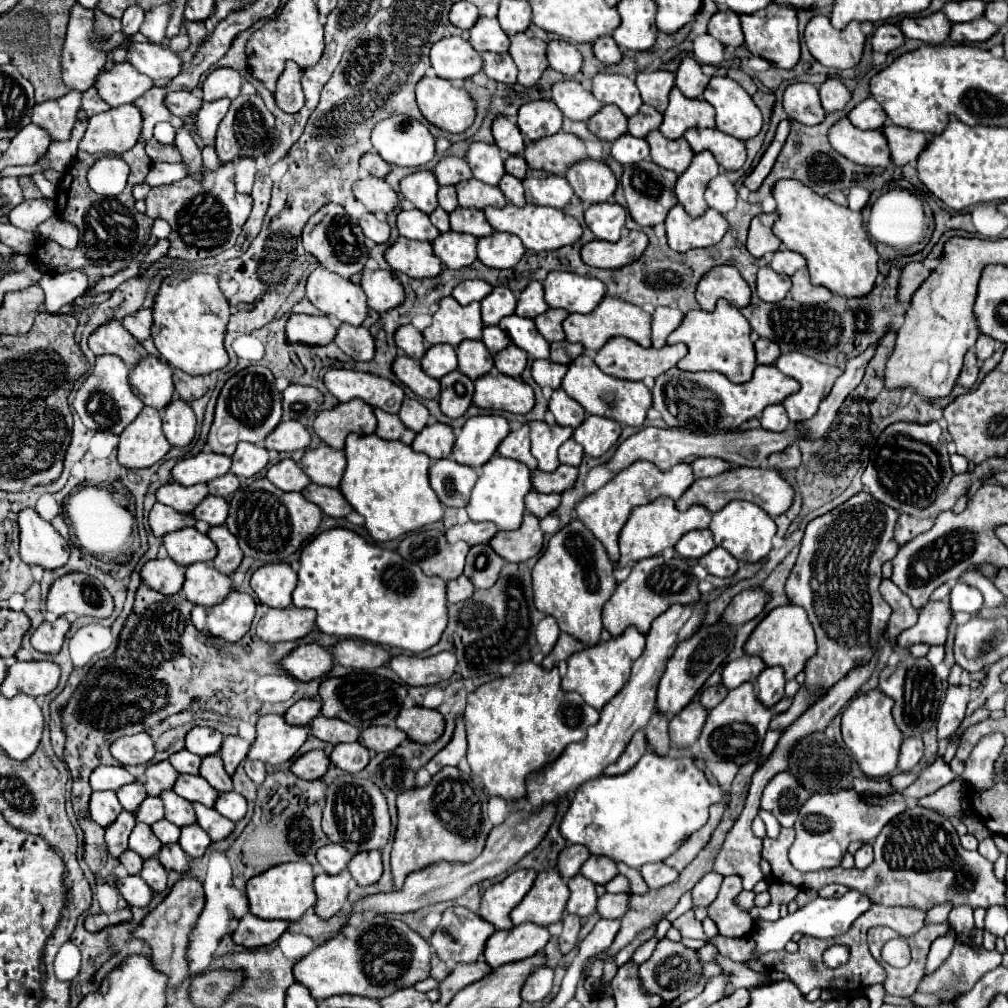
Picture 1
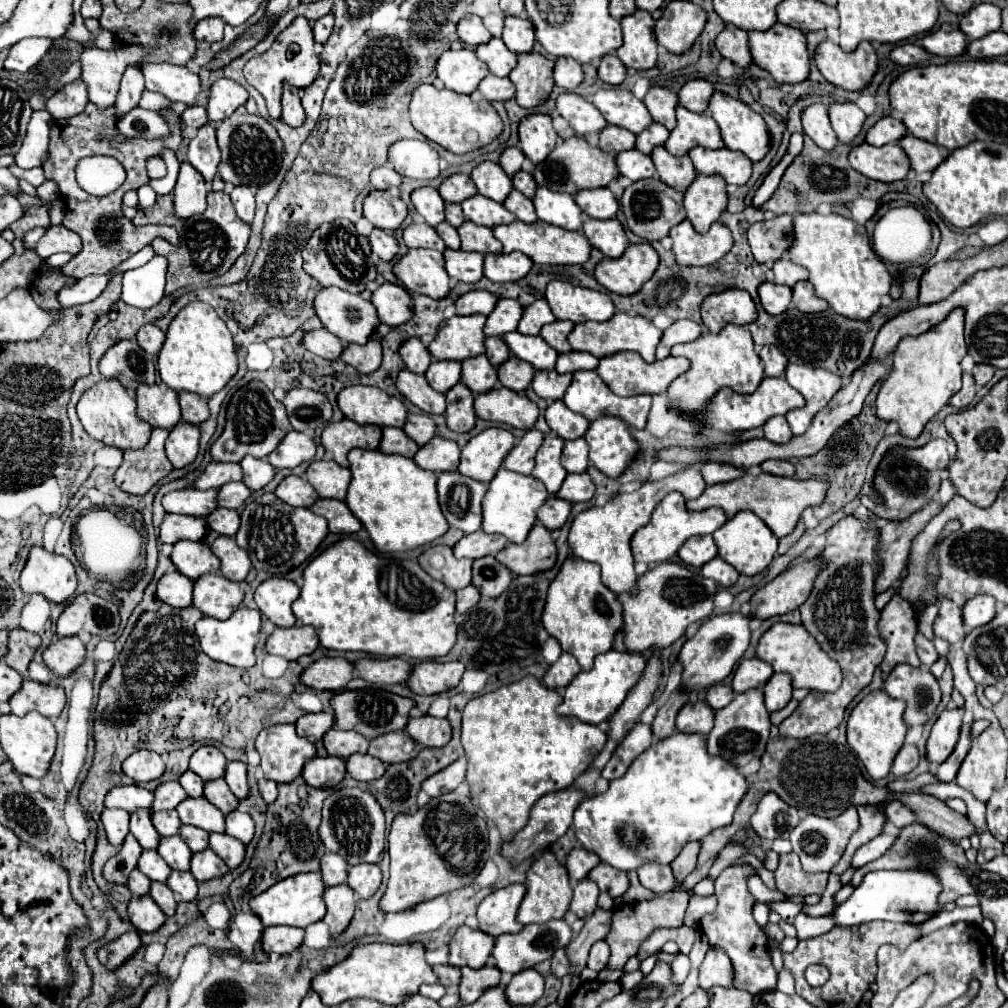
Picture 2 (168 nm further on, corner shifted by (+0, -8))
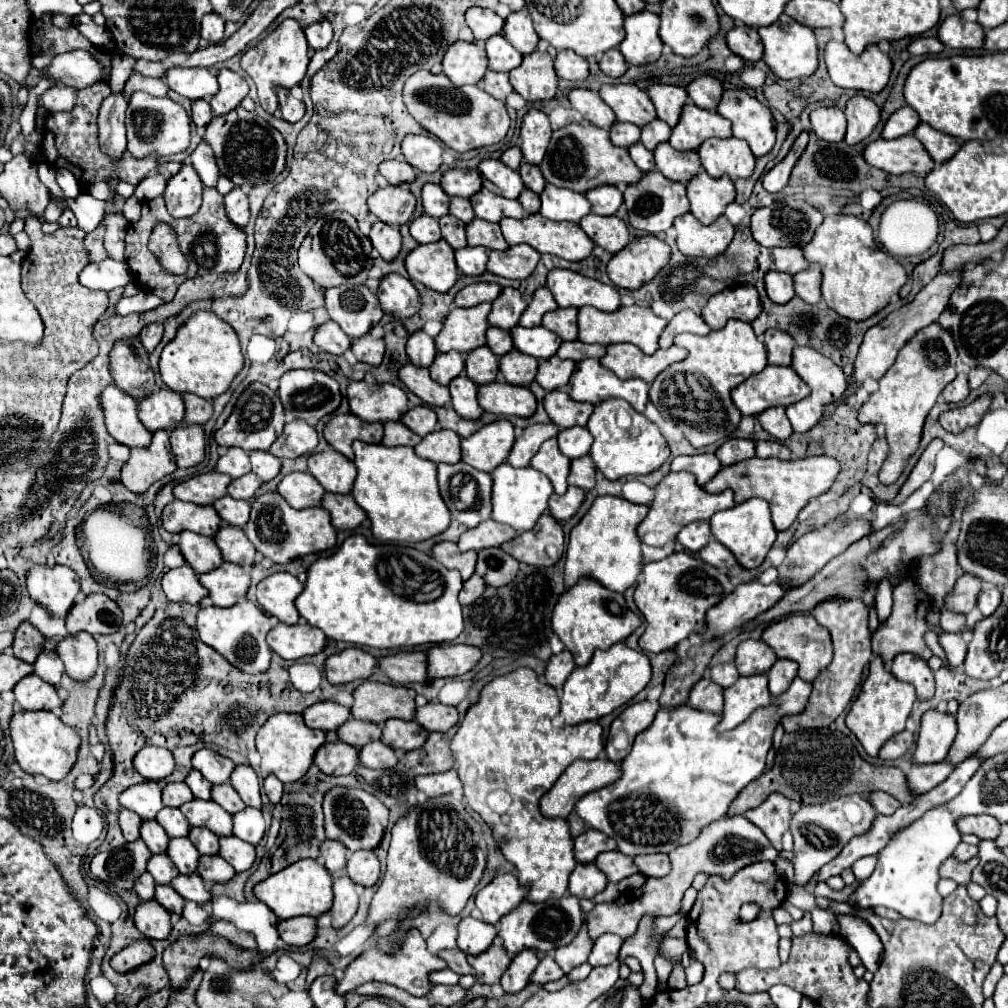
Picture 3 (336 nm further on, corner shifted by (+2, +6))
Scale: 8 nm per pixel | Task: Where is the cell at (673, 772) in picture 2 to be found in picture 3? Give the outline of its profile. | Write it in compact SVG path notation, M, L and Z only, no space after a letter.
M796 678L786 694L774 698L774 702L766 708L754 712L752 718L744 726L738 726L730 732L718 732L716 724L722 720L720 714L696 710L688 704L676 706L676 710L658 710L652 726L640 732L634 740L634 746L622 766L622 776L596 792L586 794L576 804L576 814L594 830L604 832L606 836L618 842L618 850L626 856L650 854L650 852L672 852L676 846L692 842L700 830L714 820L722 818L728 812L732 800L740 794L740 790L752 780L760 778L766 768L766 756L772 748L772 736L776 726L786 716L796 716L806 710L808 698L812 692L812 682L804 682Z

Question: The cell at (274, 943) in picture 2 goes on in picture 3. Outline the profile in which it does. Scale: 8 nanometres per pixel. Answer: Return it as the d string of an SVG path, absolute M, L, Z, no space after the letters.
M298 916L290 920L280 920L278 922L278 932L280 938L288 946L306 946L316 938L316 918L312 916Z

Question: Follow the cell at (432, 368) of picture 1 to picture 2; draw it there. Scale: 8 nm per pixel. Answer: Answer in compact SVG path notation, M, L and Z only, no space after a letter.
M438 360L432 362L426 370L426 380L436 392L448 392L454 384L460 382L460 364L454 364L454 360Z

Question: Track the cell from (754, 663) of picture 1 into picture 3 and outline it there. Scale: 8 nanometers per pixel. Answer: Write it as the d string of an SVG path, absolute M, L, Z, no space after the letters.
M744 640L736 652L736 668L742 676L768 672L776 660L774 650L762 640Z

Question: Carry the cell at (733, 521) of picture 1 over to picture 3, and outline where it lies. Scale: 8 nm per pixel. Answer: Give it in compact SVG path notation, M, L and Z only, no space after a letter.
M752 498L742 504L736 504L730 510L716 512L710 518L710 530L712 530L712 536L718 542L722 542L736 556L736 560L748 570L758 568L764 562L768 550L776 540L776 528L770 520L770 508L768 508L768 502L762 498Z

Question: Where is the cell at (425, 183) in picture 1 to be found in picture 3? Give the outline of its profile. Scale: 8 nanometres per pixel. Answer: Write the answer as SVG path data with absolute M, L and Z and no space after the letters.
M426 184L422 188L422 206L428 216L442 218L448 214L450 196L438 184Z

